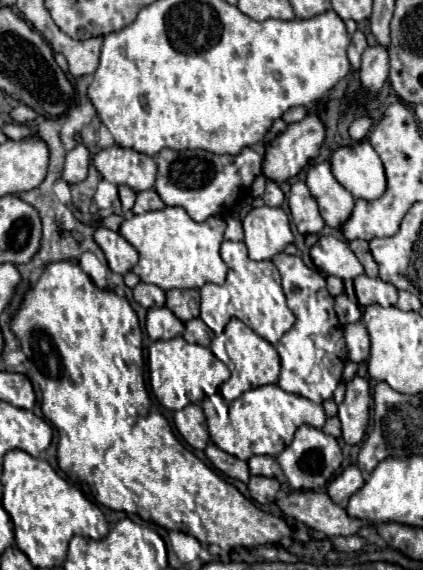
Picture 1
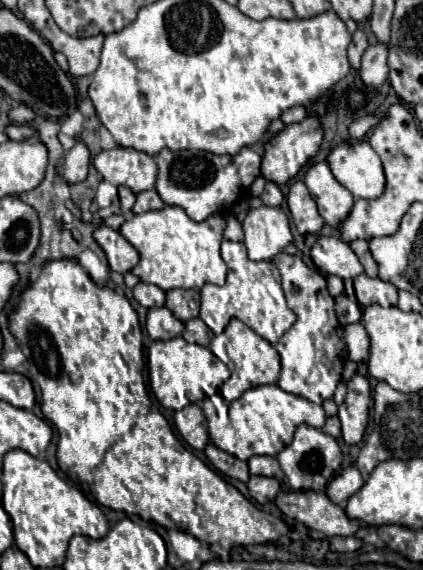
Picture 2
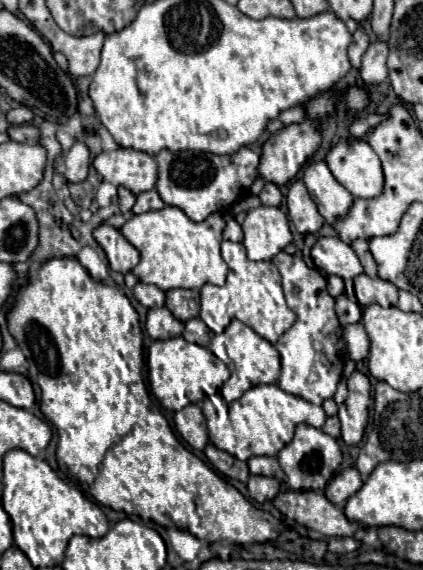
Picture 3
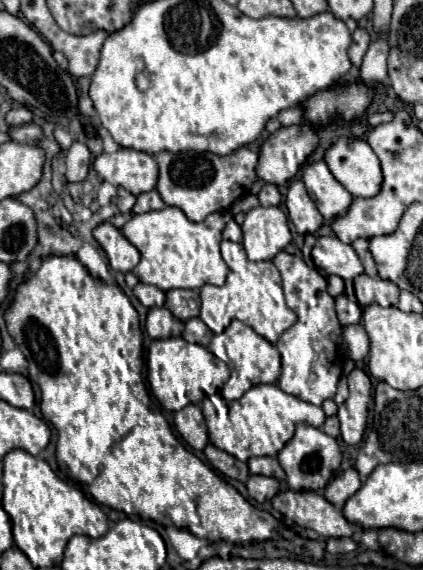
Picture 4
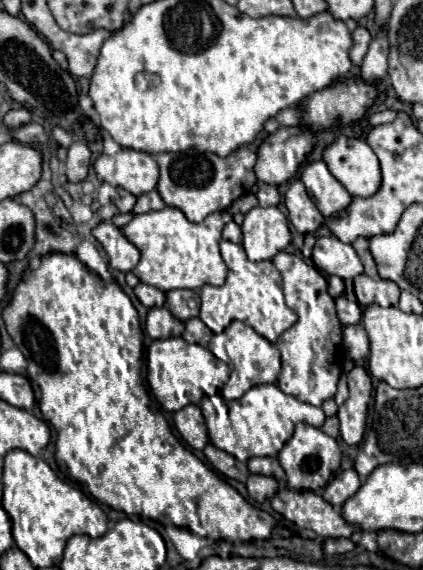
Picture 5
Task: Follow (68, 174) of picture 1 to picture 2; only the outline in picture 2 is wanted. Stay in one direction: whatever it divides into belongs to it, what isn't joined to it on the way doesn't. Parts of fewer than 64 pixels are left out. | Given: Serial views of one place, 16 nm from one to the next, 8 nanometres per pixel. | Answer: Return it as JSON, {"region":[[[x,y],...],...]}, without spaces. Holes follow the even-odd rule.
{"region":[[[78,142],[70,152],[66,152],[62,178],[68,184],[82,182],[88,176],[88,166],[90,166],[90,152],[88,152],[88,148],[82,142]]]}

